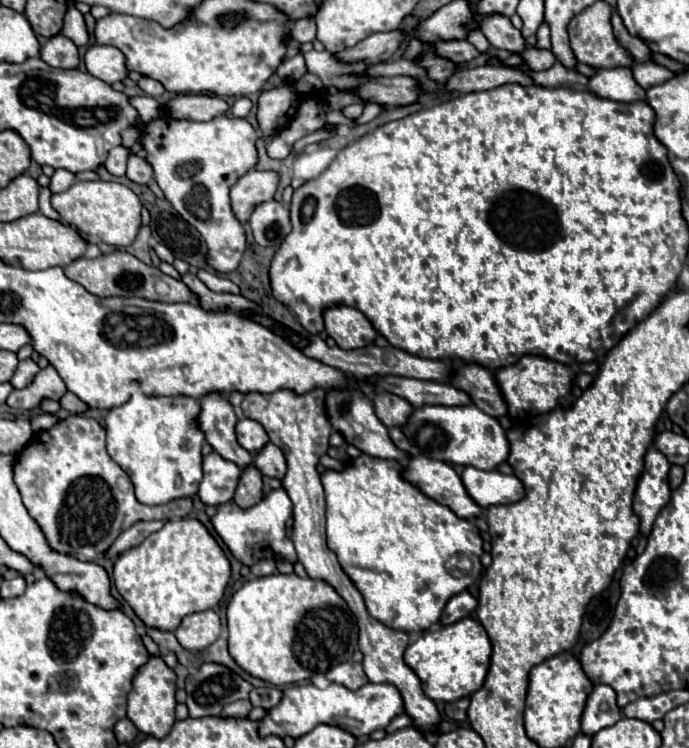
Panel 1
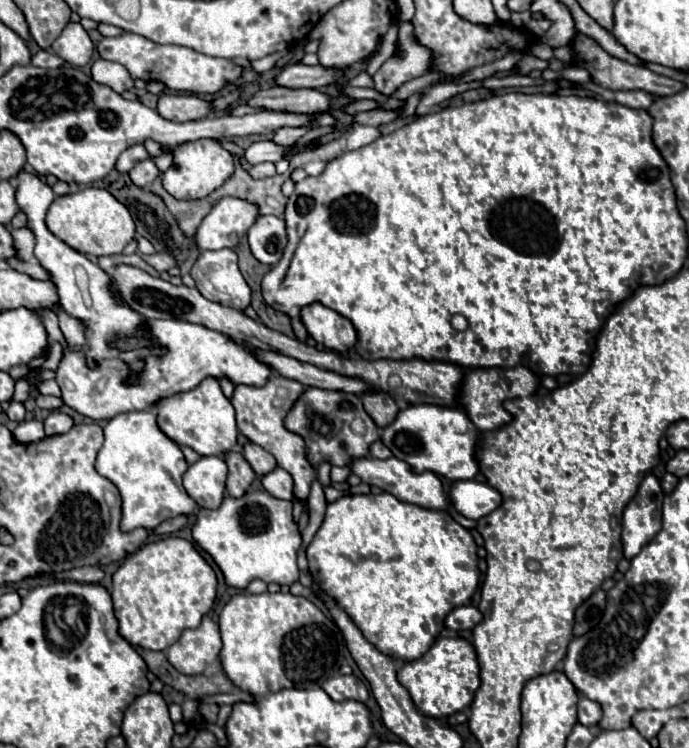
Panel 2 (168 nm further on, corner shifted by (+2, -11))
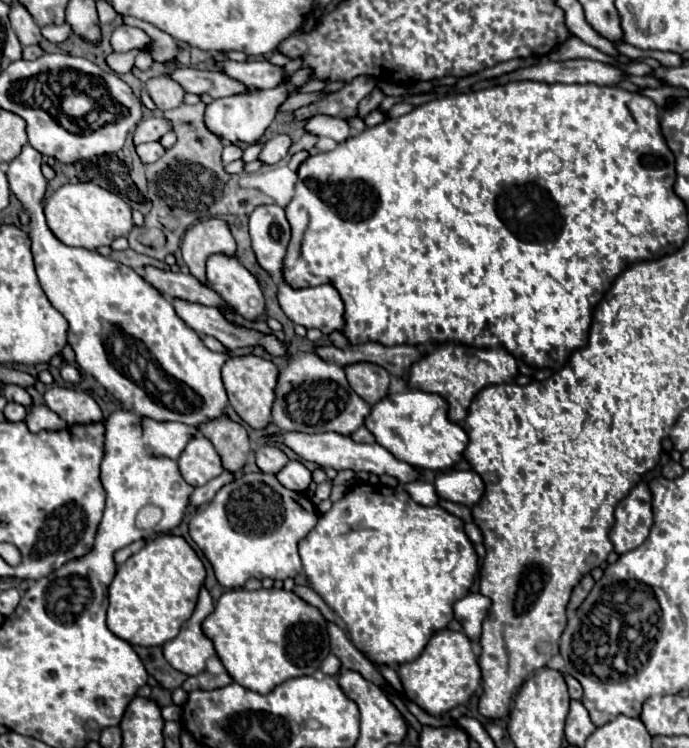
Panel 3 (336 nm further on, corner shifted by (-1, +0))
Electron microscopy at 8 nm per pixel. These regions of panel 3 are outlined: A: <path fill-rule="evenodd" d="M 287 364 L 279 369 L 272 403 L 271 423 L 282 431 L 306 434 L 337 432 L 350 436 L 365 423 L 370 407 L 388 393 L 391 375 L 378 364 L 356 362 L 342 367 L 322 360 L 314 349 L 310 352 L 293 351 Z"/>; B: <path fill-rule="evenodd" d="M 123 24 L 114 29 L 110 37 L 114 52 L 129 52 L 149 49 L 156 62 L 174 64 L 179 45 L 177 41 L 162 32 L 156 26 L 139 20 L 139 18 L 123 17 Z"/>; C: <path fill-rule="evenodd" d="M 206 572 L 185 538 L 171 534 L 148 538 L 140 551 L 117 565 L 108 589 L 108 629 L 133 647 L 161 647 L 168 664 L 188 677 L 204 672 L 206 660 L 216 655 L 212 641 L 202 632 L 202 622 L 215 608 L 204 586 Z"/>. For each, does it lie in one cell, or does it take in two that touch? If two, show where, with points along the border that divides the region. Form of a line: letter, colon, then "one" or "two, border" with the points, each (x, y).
A: two, border (343, 367), (345, 378), (349, 385), (370, 406)
B: two, border (124, 23), (139, 27), (151, 41), (148, 45), (149, 48)
C: two, border (203, 585), (197, 593), (192, 613), (183, 622), (178, 633), (161, 647)

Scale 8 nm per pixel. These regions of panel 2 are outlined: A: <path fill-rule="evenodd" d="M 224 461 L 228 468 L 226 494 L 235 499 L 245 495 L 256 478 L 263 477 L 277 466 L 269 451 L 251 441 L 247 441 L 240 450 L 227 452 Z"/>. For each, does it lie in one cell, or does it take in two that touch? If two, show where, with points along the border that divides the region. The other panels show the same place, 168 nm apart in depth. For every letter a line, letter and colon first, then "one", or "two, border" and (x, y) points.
A: two, border (240, 449), (242, 456), (256, 477)

